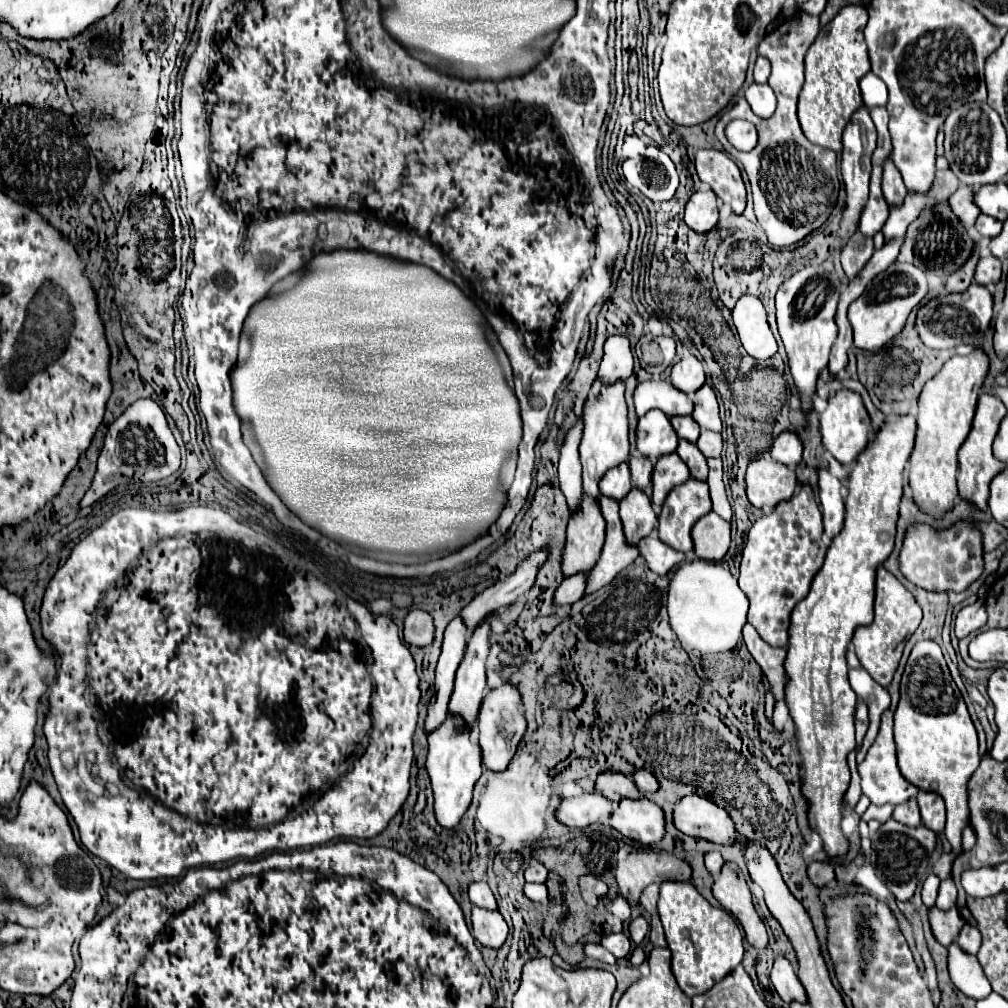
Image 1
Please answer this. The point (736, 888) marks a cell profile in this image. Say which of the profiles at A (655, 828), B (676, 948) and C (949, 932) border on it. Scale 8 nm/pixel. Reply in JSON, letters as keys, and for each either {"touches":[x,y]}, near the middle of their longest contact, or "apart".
{"A":"apart","B":{"touches":[726,910]},"C":"apart"}

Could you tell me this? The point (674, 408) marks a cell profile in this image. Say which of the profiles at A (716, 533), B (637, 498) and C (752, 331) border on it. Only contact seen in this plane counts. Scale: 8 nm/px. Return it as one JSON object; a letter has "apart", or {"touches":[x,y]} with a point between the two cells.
{"A":"apart","B":"apart","C":"apart"}

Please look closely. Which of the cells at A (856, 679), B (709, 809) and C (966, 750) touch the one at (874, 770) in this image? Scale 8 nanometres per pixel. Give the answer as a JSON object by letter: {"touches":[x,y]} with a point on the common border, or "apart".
{"A":{"touches":[875,736]},"B":"apart","C":{"touches":[896,756]}}

